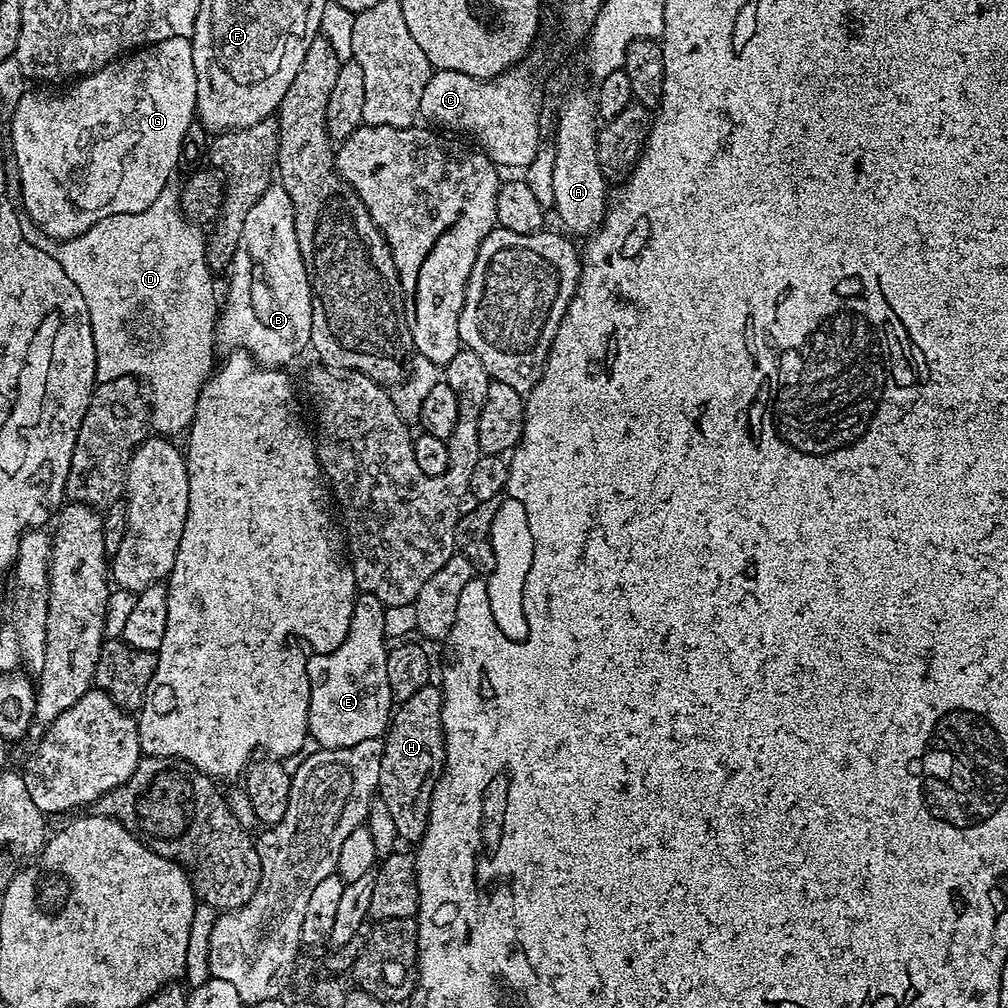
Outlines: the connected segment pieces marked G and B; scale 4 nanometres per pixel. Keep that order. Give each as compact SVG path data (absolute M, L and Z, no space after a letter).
M187 36L182 38L166 38L166 42L158 42L157 44L149 44L147 48L139 49L131 54L125 55L119 60L114 60L112 63L102 66L97 72L89 72L87 76L81 76L75 82L69 83L61 92L32 92L32 90L25 91L24 96L14 109L11 109L10 115L12 115L12 156L16 159L16 176L20 179L20 200L24 203L24 208L28 211L28 216L49 236L50 239L56 240L55 242L63 242L66 240L72 240L76 236L81 236L86 230L90 230L90 226L94 226L98 222L102 222L106 218L111 216L117 216L118 214L138 214L142 210L146 210L151 204L158 198L158 194L162 194L162 190L169 187L170 181L168 180L172 176L172 171L177 171L180 163L180 151L182 150L182 142L184 141L184 135L186 130L194 122L196 116L196 79L193 72L193 58L192 58L192 41Z
M273 183L254 202L246 222L242 226L242 238L232 255L228 276L228 297L223 297L222 307L216 317L215 339L232 350L243 350L265 368L288 366L303 348L312 342L312 291L302 262L302 250L298 250L298 234L294 230L294 206L290 194L279 184Z

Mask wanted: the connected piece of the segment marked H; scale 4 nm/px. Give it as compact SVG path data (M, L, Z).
M434 684L423 687L413 697L401 701L393 711L384 736L382 767L377 793L390 812L399 839L417 843L428 824L428 810L435 793L436 780L445 765L444 728L441 725L444 693Z

